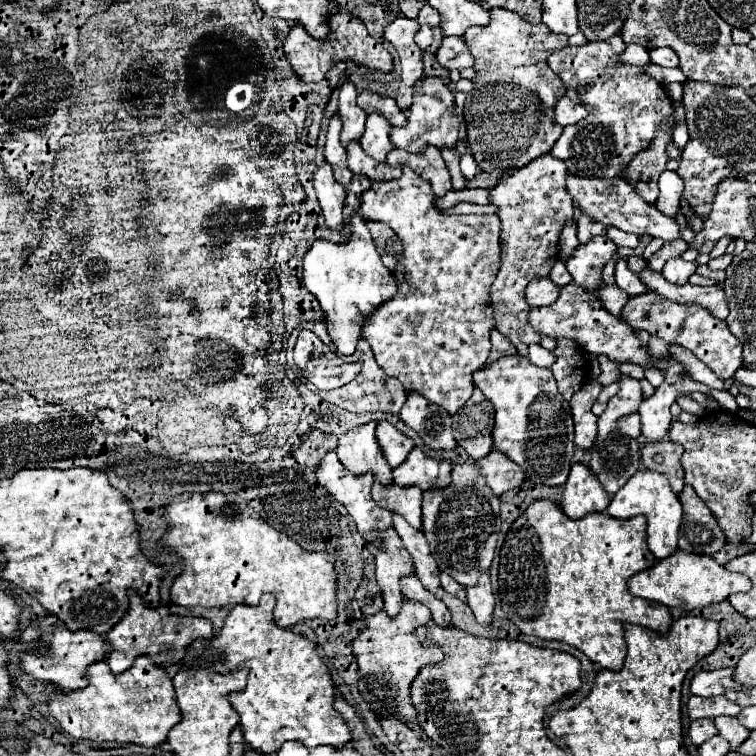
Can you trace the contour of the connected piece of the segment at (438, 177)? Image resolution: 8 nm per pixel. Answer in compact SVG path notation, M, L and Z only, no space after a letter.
M428 147L422 155L412 155L412 153L394 149L388 155L388 163L392 167L400 165L400 167L414 169L414 173L418 173L424 181L430 181L436 197L444 197L452 189L450 173L448 173L446 163L444 163L444 159L436 147Z

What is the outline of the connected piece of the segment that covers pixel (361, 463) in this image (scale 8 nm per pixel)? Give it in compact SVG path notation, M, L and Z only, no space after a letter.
M366 423L348 431L340 439L336 455L340 463L346 465L346 469L350 469L350 473L356 473L356 475L372 473L380 485L388 487L392 483L392 477L390 477L392 469L382 457L380 445L374 437L374 429L376 429L376 423Z

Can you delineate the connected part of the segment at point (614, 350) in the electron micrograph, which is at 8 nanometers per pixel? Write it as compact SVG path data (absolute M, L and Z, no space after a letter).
M574 283L560 289L560 297L554 305L534 307L530 311L530 325L544 337L576 339L592 357L606 355L608 359L612 359L616 363L636 363L642 369L656 367L656 369L664 371L666 381L674 381L674 377L682 377L682 373L686 373L686 369L672 357L670 359L654 359L648 351L648 345L642 343L634 335L634 331L630 329L628 323L624 323L622 319L608 313L598 297L590 297L586 293L586 289L578 289L578 285L574 285Z

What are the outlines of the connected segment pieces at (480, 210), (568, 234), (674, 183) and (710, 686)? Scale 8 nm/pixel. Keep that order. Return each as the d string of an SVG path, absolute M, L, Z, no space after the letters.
M461 202L455 205L452 208L449 208L445 211L447 214L490 214L496 213L496 207L494 205L478 205L478 204L471 204L467 202Z
M568 219L562 235L560 235L560 243L558 243L558 257L562 261L566 261L570 257L570 253L578 247L578 239L576 239L576 223L572 223L574 219Z
M664 171L660 175L660 195L656 201L656 209L668 217L676 215L680 211L680 197L682 197L682 179L678 177L678 173L672 171Z
M732 669L700 671L690 685L692 695L700 695L700 697L718 697L718 695L724 695L726 689L742 689L742 685L734 681Z

